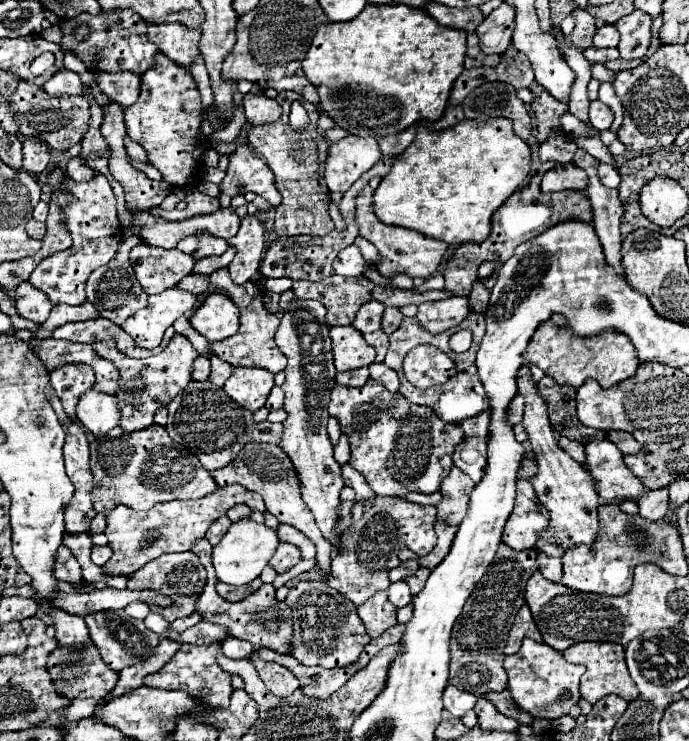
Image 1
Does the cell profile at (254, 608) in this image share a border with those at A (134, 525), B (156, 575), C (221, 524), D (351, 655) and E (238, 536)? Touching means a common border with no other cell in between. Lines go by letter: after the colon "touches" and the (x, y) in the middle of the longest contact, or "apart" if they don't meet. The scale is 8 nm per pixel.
A: touches (195, 542)
B: touches (206, 576)
C: touches (208, 540)
D: touches (291, 626)
E: touches (212, 564)

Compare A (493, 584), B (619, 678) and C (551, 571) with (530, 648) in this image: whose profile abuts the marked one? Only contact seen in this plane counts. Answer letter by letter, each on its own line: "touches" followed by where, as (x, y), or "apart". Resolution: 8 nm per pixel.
A: touches (505, 671)
B: touches (581, 676)
C: apart

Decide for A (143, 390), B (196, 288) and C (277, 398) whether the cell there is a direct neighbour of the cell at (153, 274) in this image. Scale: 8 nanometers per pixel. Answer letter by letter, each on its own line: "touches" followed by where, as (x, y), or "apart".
A: apart
B: touches (183, 278)
C: apart

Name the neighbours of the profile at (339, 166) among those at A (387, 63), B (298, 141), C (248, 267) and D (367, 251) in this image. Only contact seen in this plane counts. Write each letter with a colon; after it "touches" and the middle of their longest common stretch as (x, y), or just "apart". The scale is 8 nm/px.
A: touches (364, 136)
B: touches (324, 169)
C: apart
D: apart

